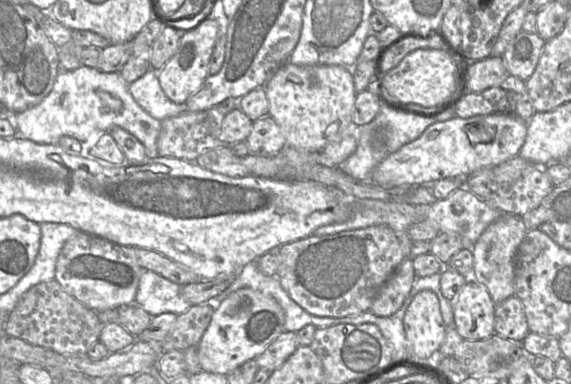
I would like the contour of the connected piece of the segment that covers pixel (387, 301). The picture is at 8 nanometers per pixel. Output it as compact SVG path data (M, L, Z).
M406 257L378 291L370 311L382 317L393 315L409 296L415 278L412 258Z

